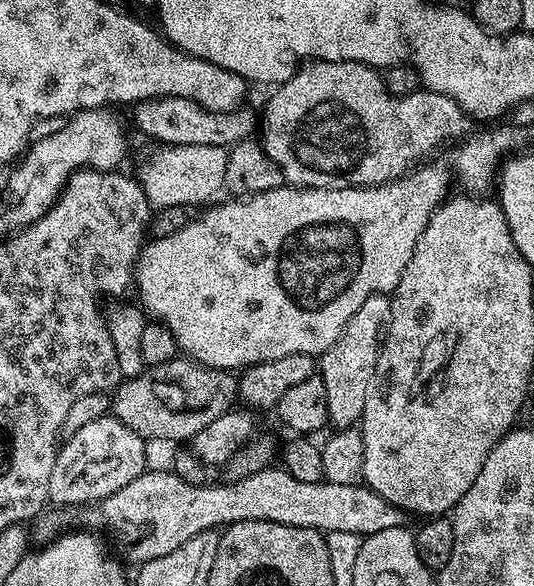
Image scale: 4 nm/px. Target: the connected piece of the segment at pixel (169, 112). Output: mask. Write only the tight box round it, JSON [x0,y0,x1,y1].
[131,96,258,148]

